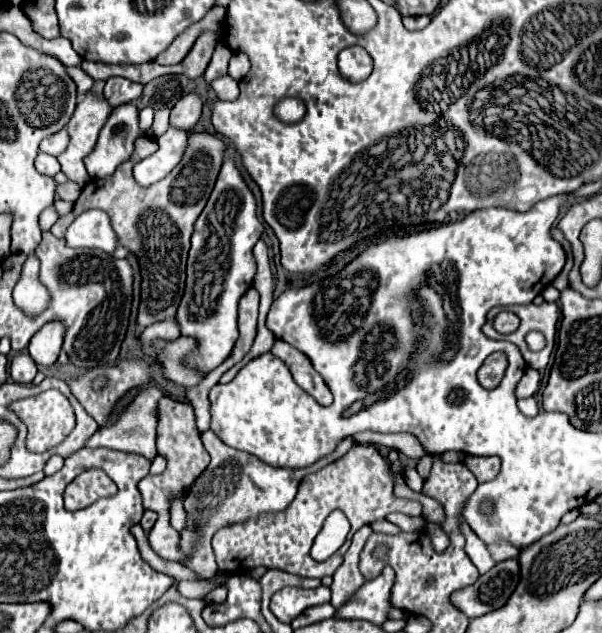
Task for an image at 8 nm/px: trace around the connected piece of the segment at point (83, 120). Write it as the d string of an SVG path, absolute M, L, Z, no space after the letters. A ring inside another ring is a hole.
M88 91L84 101L76 105L76 111L68 123L70 145L64 153L58 155L62 171L70 181L84 187L90 181L90 175L84 167L84 157L94 149L102 125L112 113L110 103L106 103L102 93Z

